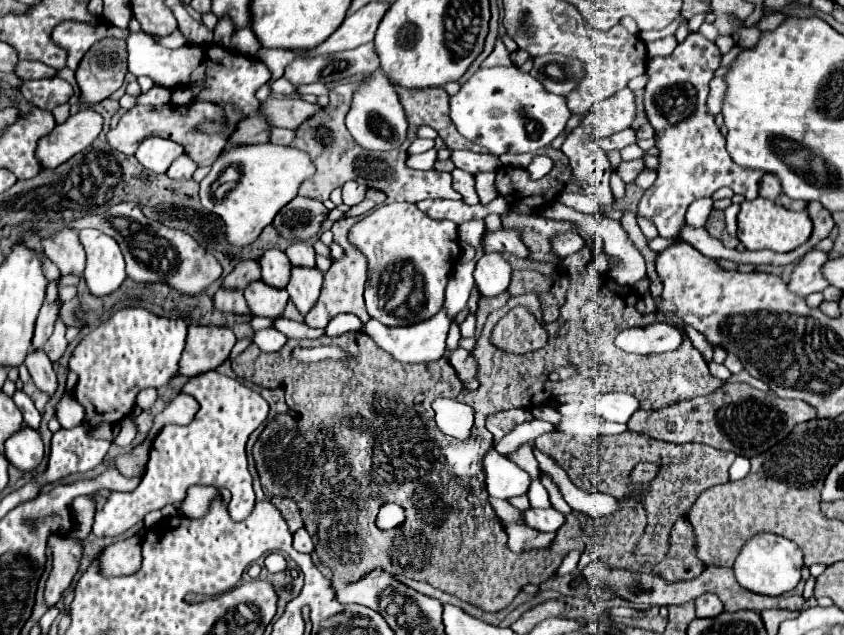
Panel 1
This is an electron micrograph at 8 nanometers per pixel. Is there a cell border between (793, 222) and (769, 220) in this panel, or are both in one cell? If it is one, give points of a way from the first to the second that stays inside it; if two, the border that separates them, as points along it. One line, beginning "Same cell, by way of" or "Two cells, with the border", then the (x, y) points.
Same cell, by way of (776, 215)

